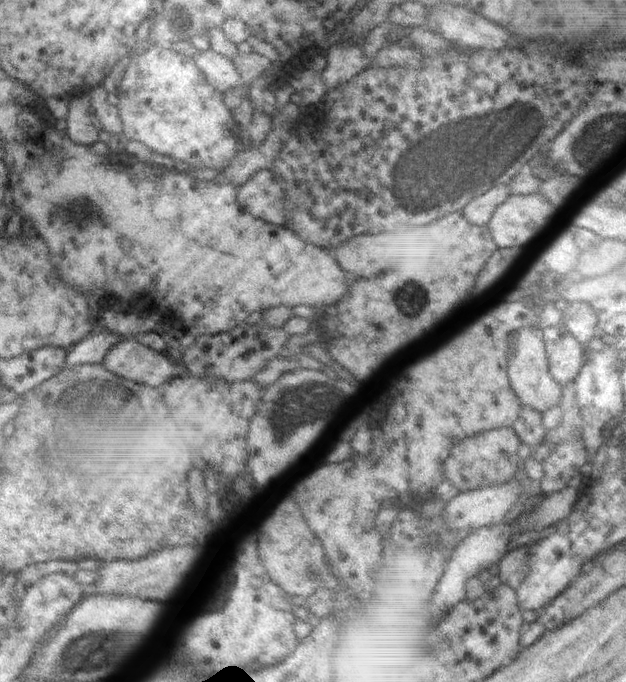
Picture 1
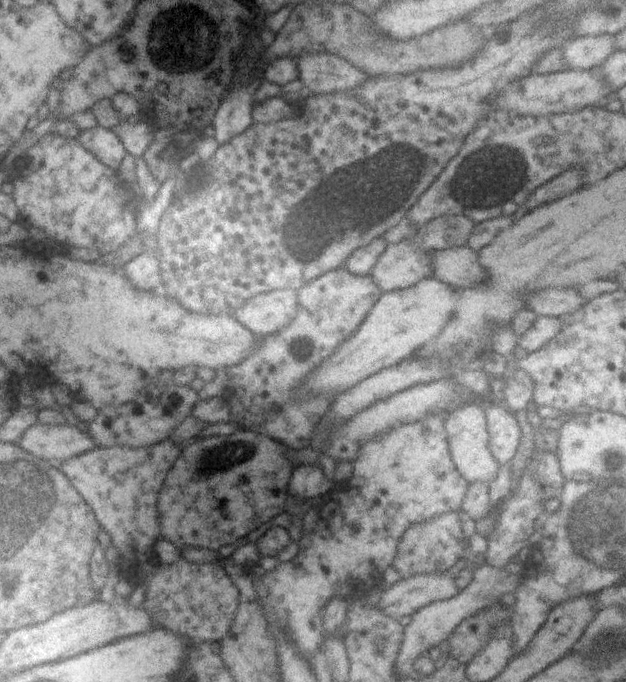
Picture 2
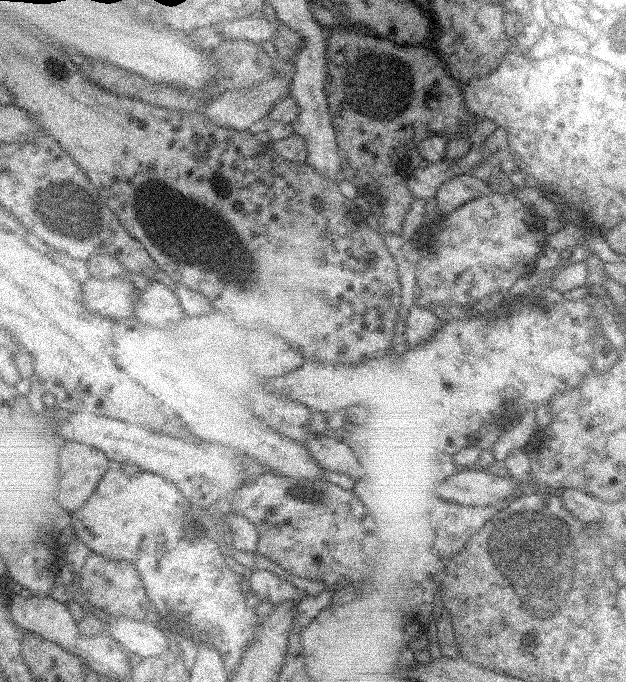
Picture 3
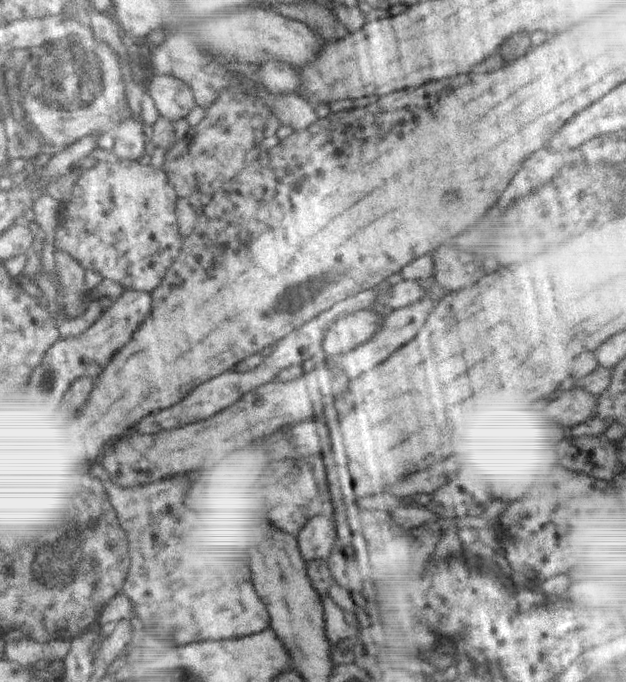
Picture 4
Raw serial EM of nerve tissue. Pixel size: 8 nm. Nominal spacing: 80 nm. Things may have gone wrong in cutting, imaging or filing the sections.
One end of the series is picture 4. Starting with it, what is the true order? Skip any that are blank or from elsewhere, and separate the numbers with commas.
4, 3, 2, 1

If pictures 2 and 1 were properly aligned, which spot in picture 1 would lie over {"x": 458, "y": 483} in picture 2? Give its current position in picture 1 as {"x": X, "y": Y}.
{"x": 514, "y": 401}

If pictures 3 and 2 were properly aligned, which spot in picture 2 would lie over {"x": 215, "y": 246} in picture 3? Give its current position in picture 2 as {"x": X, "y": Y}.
{"x": 339, "y": 207}

